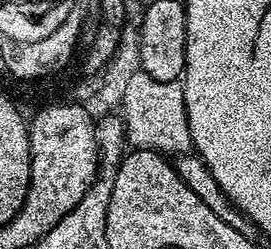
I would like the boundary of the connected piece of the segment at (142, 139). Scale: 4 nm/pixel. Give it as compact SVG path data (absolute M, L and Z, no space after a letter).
M139 71L127 83L120 112L126 127L126 141L129 147L157 150L170 156L185 155L193 149L187 109L184 108L183 88L179 81L153 80L152 76Z

